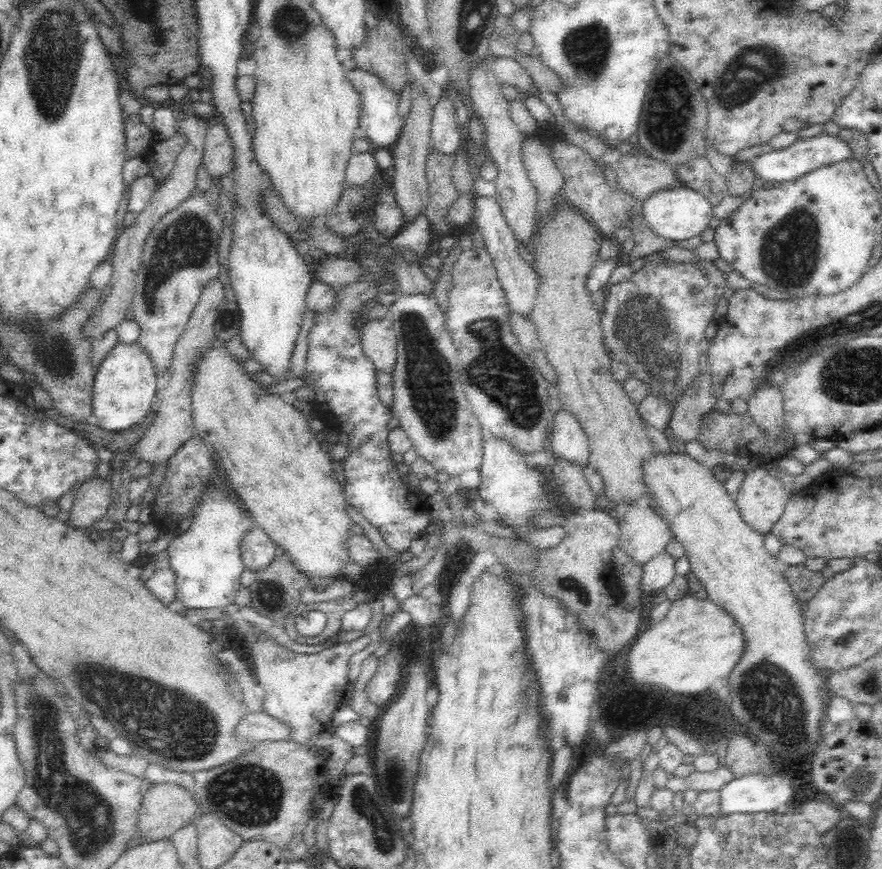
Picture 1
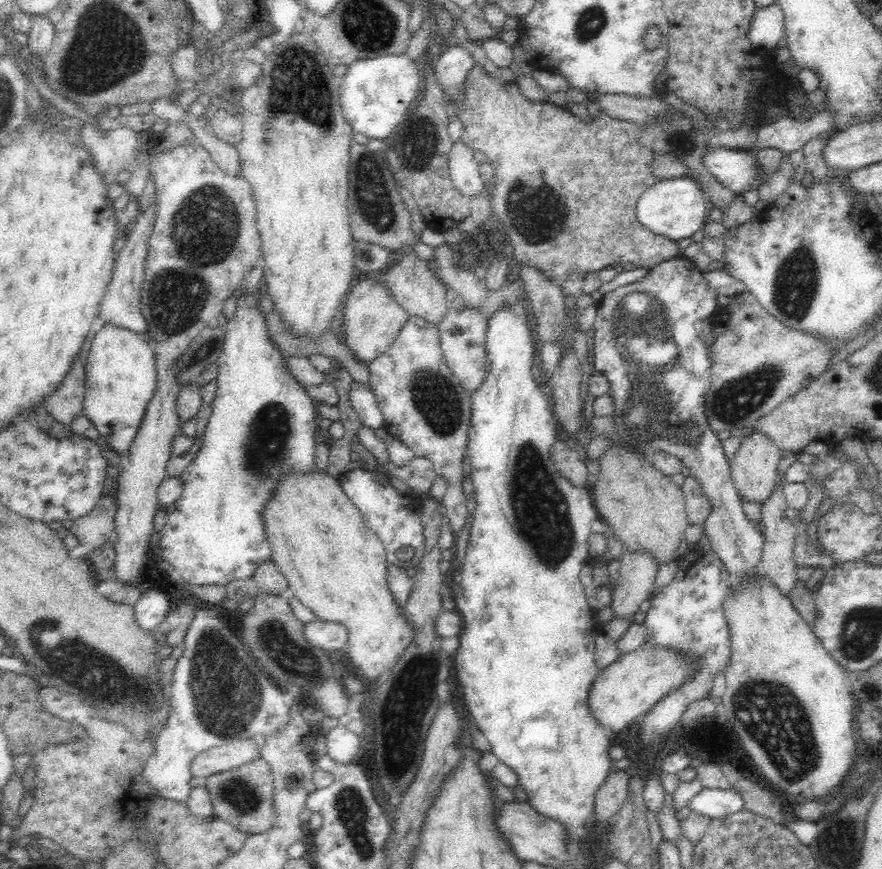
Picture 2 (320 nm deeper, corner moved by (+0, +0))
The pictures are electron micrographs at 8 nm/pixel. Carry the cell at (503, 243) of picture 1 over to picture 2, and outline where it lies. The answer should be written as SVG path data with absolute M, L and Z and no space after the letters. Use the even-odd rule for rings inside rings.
M461 139L453 142L449 156L449 173L454 186L464 196L476 196L484 188L480 164L475 159L475 152Z

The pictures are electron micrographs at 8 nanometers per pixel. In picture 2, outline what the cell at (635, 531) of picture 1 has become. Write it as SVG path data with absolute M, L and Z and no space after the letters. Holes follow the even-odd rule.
M626 550L619 558L619 578L610 607L614 619L632 619L641 604L650 599L659 568L650 553Z

